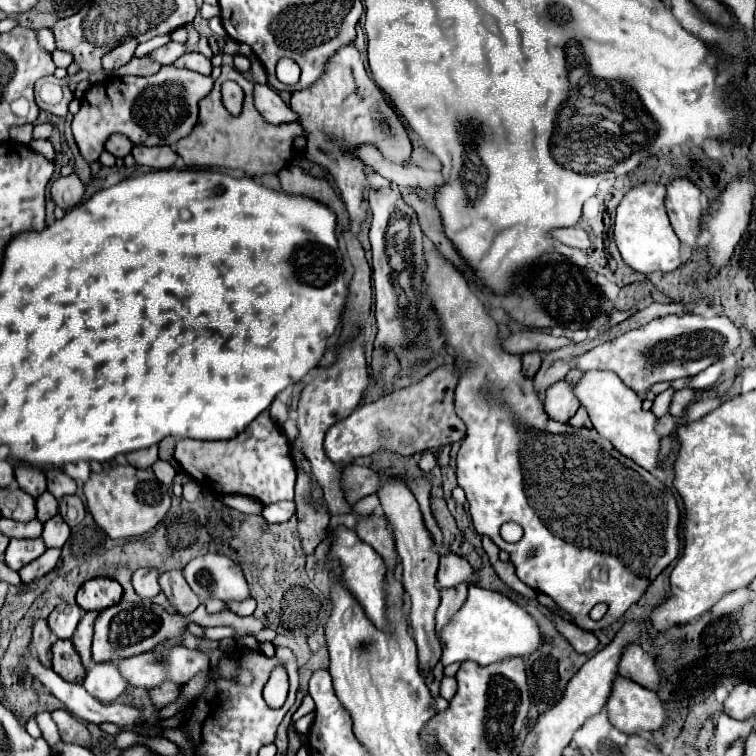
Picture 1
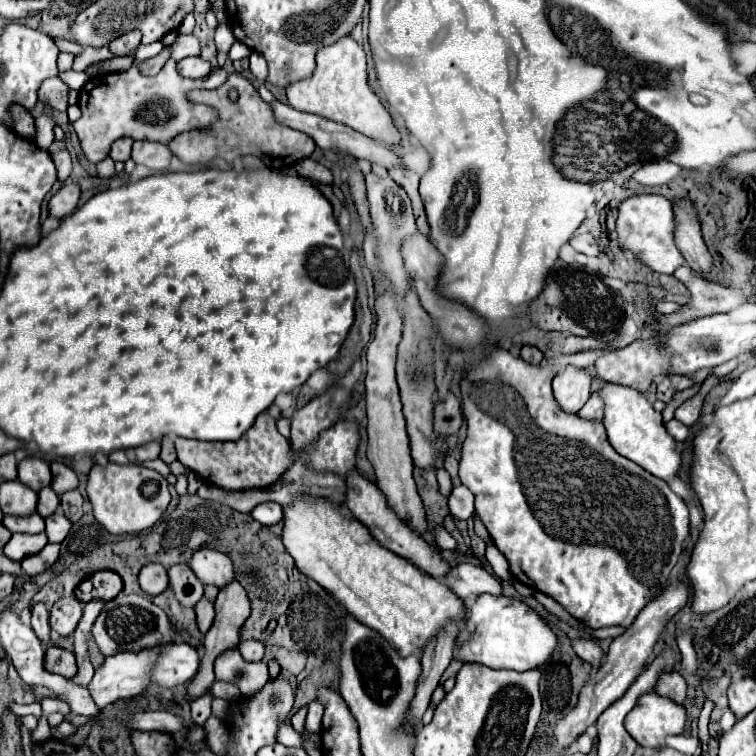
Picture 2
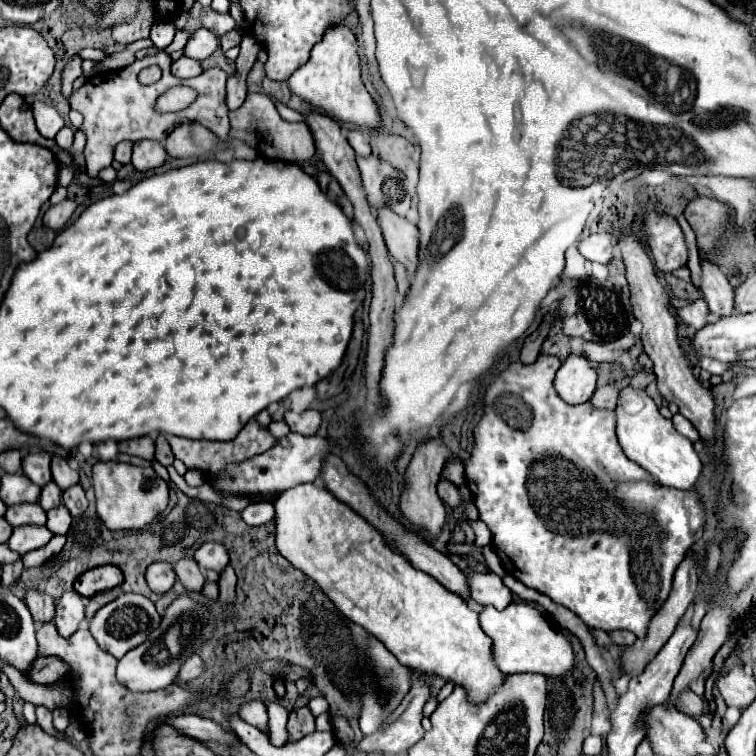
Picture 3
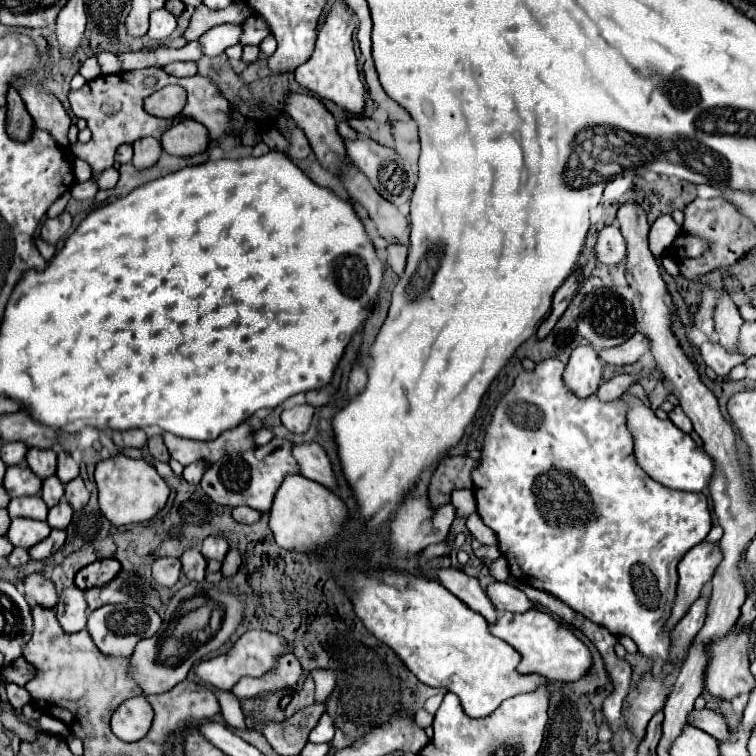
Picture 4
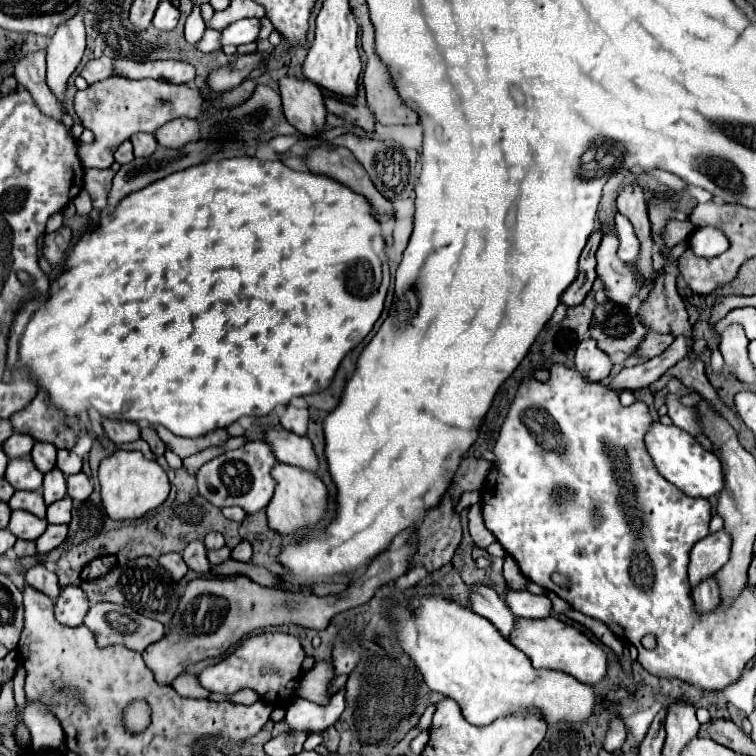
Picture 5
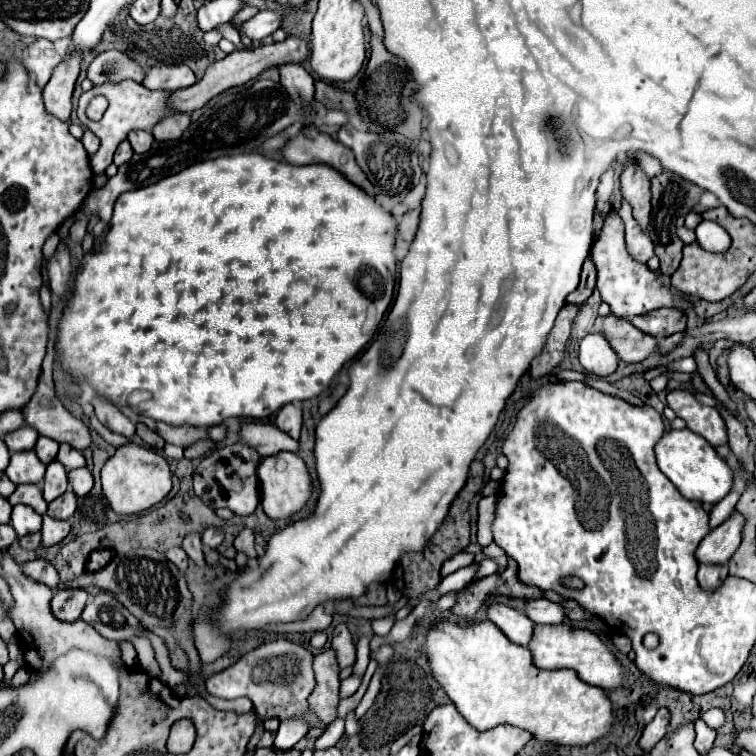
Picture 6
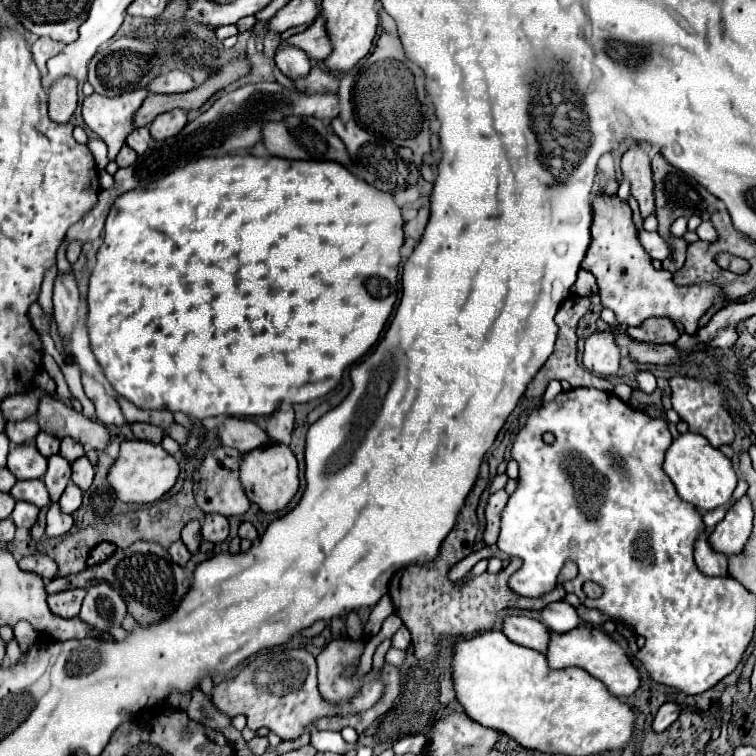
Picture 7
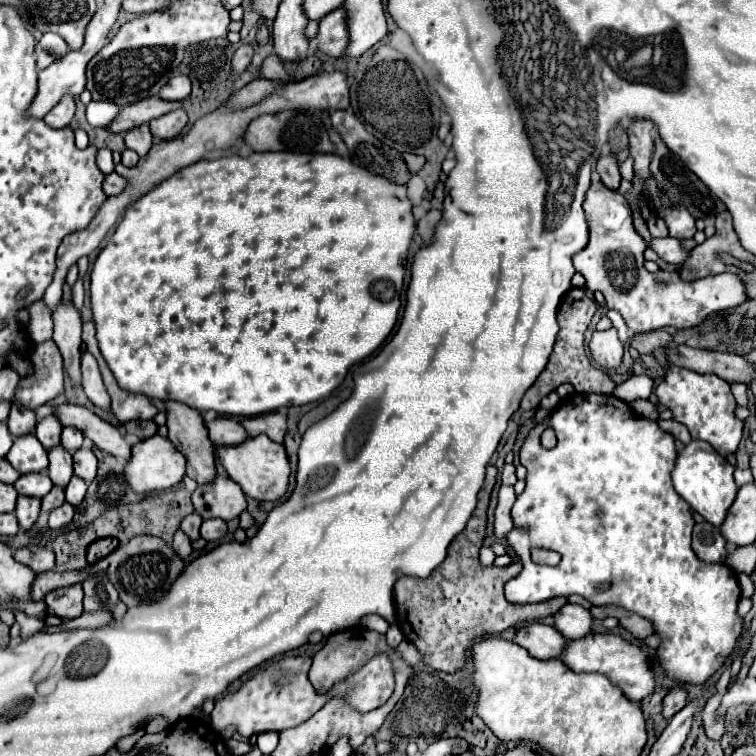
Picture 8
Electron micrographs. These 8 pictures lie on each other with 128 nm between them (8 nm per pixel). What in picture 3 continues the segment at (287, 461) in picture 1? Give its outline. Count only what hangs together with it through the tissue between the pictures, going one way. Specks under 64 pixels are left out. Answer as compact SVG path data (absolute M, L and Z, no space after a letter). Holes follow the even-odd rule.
M250 420L234 440L228 440L228 442L210 442L210 440L188 440L188 438L180 438L180 436L166 436L174 456L178 460L182 460L188 468L198 468L202 470L204 474L208 476L214 476L218 474L220 470L224 470L224 466L228 462L242 462L246 458L252 458L256 454L262 454L266 452L268 448L272 448L276 444L276 438L262 426L258 426L256 420Z

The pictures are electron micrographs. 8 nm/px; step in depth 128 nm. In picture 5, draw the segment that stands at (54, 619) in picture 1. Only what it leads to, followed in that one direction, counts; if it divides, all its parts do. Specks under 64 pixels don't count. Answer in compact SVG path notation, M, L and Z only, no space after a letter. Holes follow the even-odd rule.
M68 586L54 602L56 620L64 626L80 626L88 612L88 598L78 586Z

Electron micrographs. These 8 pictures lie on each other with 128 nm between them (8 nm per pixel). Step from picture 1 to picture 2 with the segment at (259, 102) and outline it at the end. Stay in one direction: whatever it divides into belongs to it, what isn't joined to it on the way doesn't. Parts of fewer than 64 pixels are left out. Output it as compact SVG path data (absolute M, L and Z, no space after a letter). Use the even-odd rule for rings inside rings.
M274 102L272 108L274 108L274 116L276 116L276 120L278 120L280 124L290 126L290 128L300 130L300 132L306 132L310 138L314 138L314 142L316 142L322 150L342 150L342 152L348 152L348 154L352 154L352 156L356 156L356 158L364 158L364 160L368 160L368 162L372 162L372 164L380 164L380 166L386 166L386 168L398 164L398 158L396 158L396 154L394 154L392 150L388 150L386 146L382 146L382 144L378 144L378 142L362 136L360 132L356 132L356 130L352 130L352 128L348 128L348 126L344 126L344 124L326 120L326 118L320 118L320 116L316 116L316 114L300 112L300 110L296 110L296 108L288 106L288 104L282 104L282 102Z

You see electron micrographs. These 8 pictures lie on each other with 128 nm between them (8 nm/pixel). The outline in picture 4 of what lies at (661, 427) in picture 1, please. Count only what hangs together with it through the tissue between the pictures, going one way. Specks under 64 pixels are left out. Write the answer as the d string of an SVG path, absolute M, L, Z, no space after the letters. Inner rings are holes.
M676 406L676 408L668 414L668 418L670 418L682 432L686 432L686 434L692 432L692 422L690 422L690 418L684 414L684 410L682 410L680 406Z

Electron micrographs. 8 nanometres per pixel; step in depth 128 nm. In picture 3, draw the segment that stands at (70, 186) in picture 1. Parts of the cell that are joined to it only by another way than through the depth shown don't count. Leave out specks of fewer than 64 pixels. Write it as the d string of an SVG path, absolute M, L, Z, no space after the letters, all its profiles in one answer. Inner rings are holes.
M64 200L64 202L56 204L56 206L50 206L46 210L42 222L44 222L44 226L48 226L48 228L58 232L58 230L62 230L66 226L66 222L74 214L74 210L76 210L76 204L72 200Z

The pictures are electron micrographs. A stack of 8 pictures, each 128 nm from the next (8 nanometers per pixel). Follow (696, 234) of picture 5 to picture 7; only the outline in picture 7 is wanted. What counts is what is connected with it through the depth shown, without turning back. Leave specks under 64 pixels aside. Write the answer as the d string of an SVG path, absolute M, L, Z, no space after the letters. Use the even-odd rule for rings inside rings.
M702 222L696 230L696 234L700 236L700 240L706 240L706 242L714 242L716 240L716 230L712 226L712 222Z

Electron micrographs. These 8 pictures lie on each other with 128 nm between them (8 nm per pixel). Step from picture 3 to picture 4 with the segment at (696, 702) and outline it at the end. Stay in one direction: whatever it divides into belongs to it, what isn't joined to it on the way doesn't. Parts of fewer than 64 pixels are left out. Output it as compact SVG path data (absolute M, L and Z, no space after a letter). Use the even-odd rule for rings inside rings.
M708 708L692 710L690 726L696 726L696 728L704 730L706 734L714 736L718 742L726 742L730 738L730 728L728 728L728 722L724 720L724 716L716 714L716 712L708 710Z

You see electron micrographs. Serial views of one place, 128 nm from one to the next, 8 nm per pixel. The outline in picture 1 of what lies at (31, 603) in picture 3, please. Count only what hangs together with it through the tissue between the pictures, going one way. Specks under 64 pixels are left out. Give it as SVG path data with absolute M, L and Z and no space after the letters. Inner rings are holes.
M38 618L38 620L34 622L32 644L34 644L36 652L38 652L40 662L42 662L44 666L50 666L50 658L52 658L52 654L50 654L50 646L52 646L52 642L50 642L50 628L48 628L46 620L42 620L42 618Z

